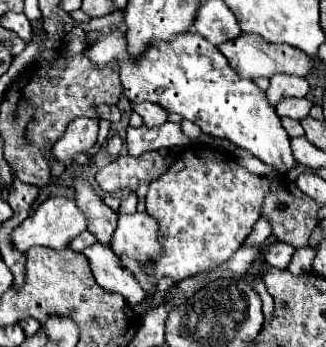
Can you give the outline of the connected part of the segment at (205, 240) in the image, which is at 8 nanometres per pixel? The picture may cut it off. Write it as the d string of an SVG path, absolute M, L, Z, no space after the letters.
M201 145L185 149L165 175L149 183L145 197L147 213L159 223L159 239L165 253L155 261L153 277L147 277L137 263L121 259L137 281L149 291L163 275L183 281L191 275L211 271L225 263L251 233L261 215L261 203L269 191L267 177L259 177L241 167L231 155L223 155Z

